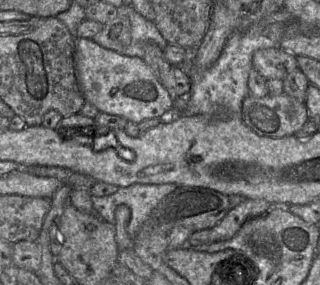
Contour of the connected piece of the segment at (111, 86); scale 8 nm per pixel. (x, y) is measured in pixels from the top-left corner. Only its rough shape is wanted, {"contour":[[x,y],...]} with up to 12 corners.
{"contour":[[77,38],[86,102],[128,122],[173,110],[149,66]]}

